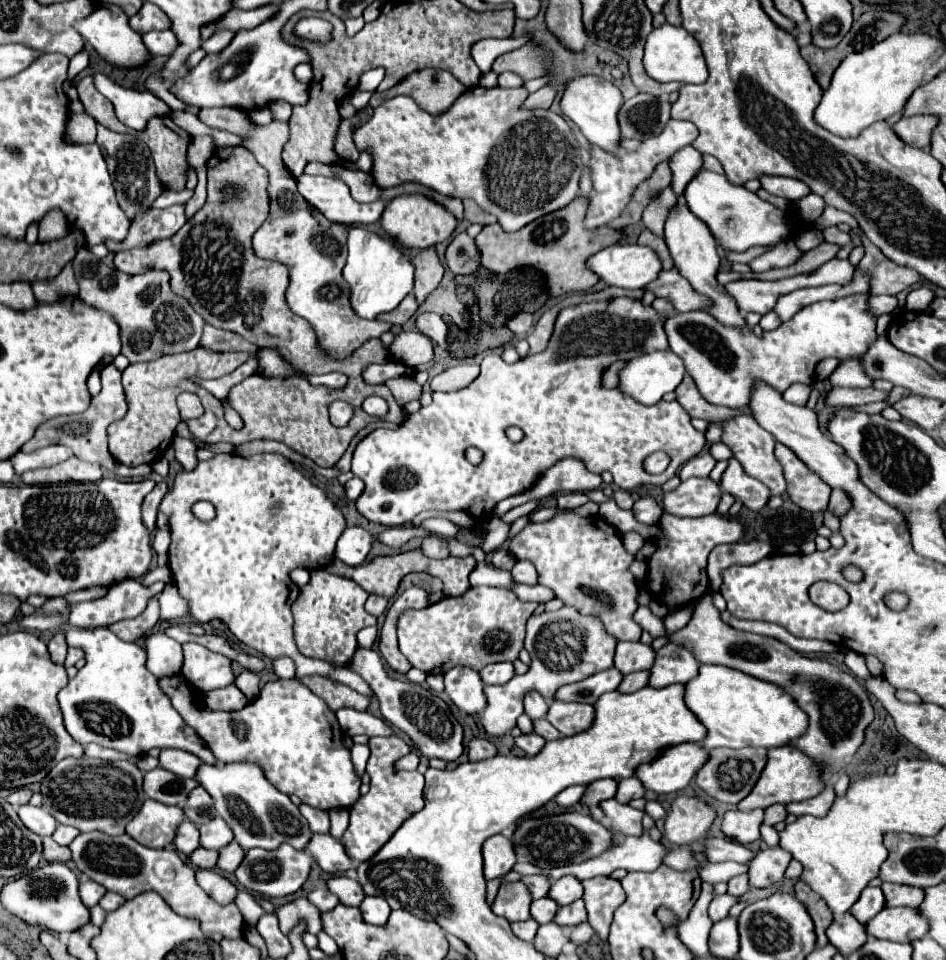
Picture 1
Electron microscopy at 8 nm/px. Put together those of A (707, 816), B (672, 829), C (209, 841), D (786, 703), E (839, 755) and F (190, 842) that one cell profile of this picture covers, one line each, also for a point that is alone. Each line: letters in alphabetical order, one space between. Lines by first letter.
A B
C
D
E
F

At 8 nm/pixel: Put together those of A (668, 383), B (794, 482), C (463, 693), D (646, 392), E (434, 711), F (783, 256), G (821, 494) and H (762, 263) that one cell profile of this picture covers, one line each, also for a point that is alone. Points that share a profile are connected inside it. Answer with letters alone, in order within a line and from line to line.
A D
B G
C
E
F H

